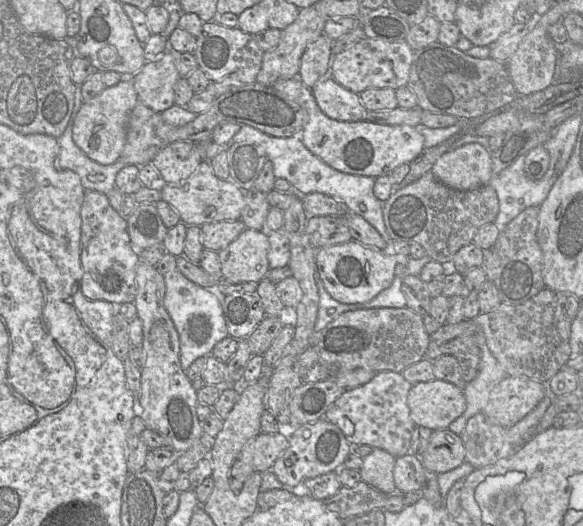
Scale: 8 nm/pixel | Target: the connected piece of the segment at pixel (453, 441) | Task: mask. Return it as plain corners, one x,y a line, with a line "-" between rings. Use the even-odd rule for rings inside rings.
448,428
434,430
420,460
425,469
435,474
457,468
465,461
465,447
461,436

